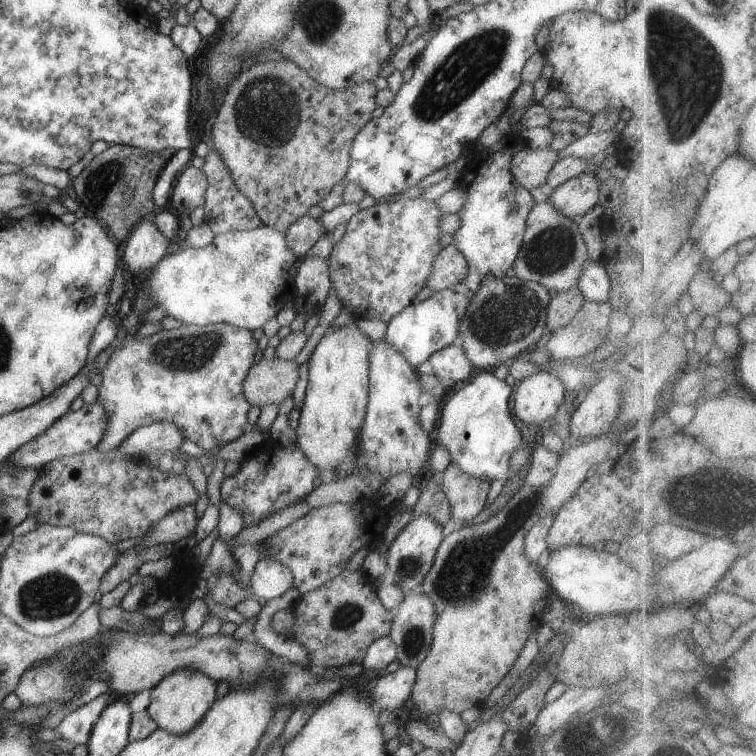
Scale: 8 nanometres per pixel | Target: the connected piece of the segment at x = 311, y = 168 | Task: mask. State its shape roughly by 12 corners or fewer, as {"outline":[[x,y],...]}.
{"outline":[[245,63],[208,126],[262,224],[343,183],[375,79]]}

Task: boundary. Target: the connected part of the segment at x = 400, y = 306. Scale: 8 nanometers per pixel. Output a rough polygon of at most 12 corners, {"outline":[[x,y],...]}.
{"outline":[[435,200],[352,215],[325,260],[341,308],[414,305],[440,245]]}

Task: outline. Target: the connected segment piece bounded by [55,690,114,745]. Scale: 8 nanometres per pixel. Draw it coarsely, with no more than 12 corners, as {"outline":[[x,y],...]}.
{"outline":[[110,690],[66,714],[55,729],[87,744],[92,726],[113,698]]}

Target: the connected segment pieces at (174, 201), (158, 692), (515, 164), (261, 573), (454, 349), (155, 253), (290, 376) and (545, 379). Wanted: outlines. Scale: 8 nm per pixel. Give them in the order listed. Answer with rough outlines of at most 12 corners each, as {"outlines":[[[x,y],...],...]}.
{"outlines":[[[188,162],[175,176],[168,207],[191,216],[202,207],[208,179]],[[188,667],[151,688],[148,714],[187,733],[217,699],[217,682]],[[518,151],[511,162],[515,181],[529,191],[547,183],[559,151]],[[262,557],[251,576],[257,598],[293,597],[293,574]],[[460,344],[429,358],[433,373],[464,382],[472,374]],[[152,217],[131,230],[122,262],[147,274],[168,254]],[[274,356],[253,364],[243,382],[251,405],[279,405],[300,372]],[[547,370],[524,379],[514,416],[532,426],[567,396]]]}

